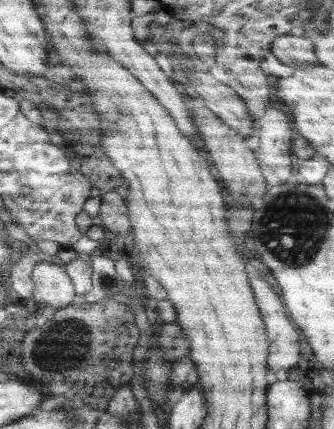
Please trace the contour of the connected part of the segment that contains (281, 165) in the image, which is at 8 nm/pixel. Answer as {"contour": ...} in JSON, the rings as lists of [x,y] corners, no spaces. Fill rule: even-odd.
{"contour":[[[268,106],[255,119],[259,132],[259,149],[257,150],[257,158],[265,164],[269,164],[269,168],[275,170],[275,174],[279,176],[281,182],[287,182],[291,178],[291,172],[295,172],[291,166],[291,138],[293,138],[293,130],[291,130],[291,120],[285,112],[271,108]]]}

